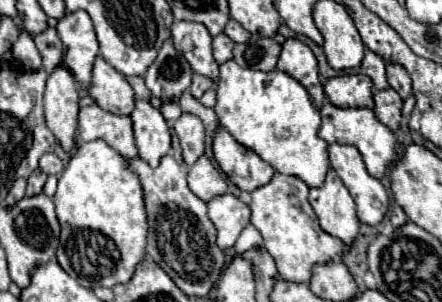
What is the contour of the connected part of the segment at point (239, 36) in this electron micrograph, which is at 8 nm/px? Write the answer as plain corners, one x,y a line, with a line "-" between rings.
229,19
225,25
225,33
235,41
235,43
247,43
251,39
251,33
243,29
235,19

